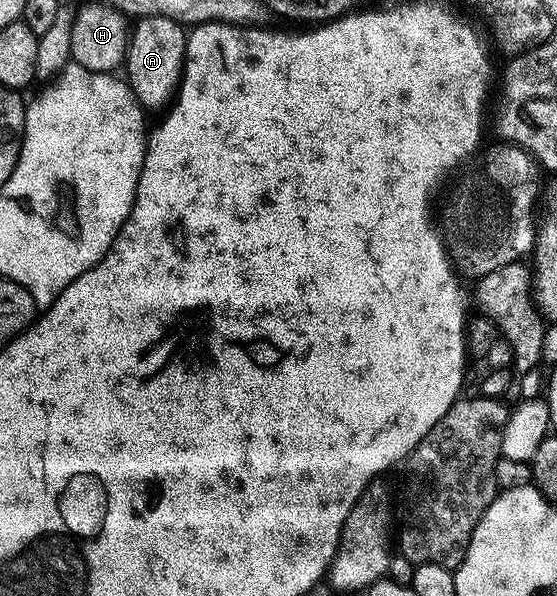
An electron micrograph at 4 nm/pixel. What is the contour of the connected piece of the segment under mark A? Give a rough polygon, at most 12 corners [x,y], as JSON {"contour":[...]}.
{"contour":[[140,18],[125,81],[139,105],[162,111],[179,93],[188,31]]}

